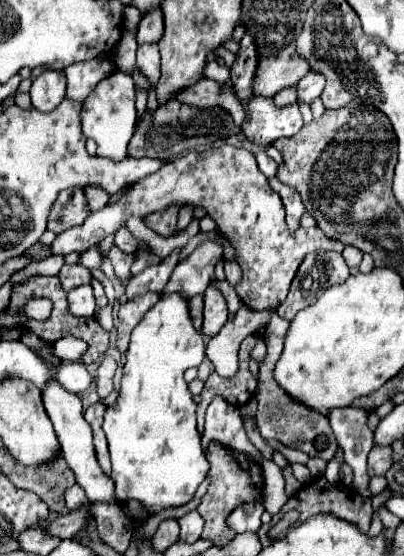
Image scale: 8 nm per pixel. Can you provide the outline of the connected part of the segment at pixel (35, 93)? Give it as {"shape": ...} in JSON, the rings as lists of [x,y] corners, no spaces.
{"shape":[[[43,71],[31,85],[31,101],[39,111],[53,111],[65,97],[65,73]]]}

